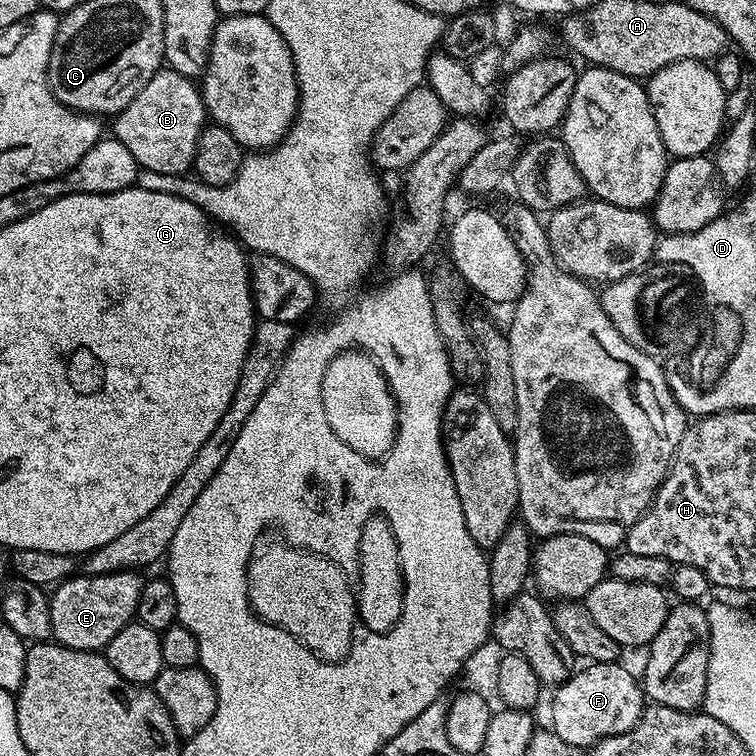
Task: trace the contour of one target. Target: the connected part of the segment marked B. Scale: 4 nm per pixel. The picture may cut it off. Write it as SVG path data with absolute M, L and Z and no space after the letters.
M164 66L154 73L150 82L146 82L146 86L142 86L142 90L138 90L138 94L134 94L132 101L121 112L116 113L111 124L111 135L118 142L122 142L126 150L130 150L133 161L141 169L154 170L158 174L182 176L193 167L196 158L196 143L200 137L200 131L206 127L204 98L200 94L199 87L189 77Z

